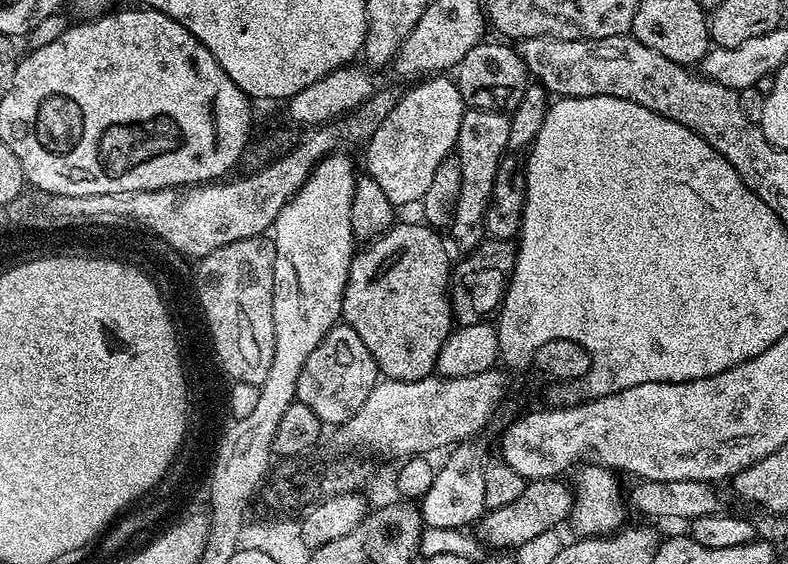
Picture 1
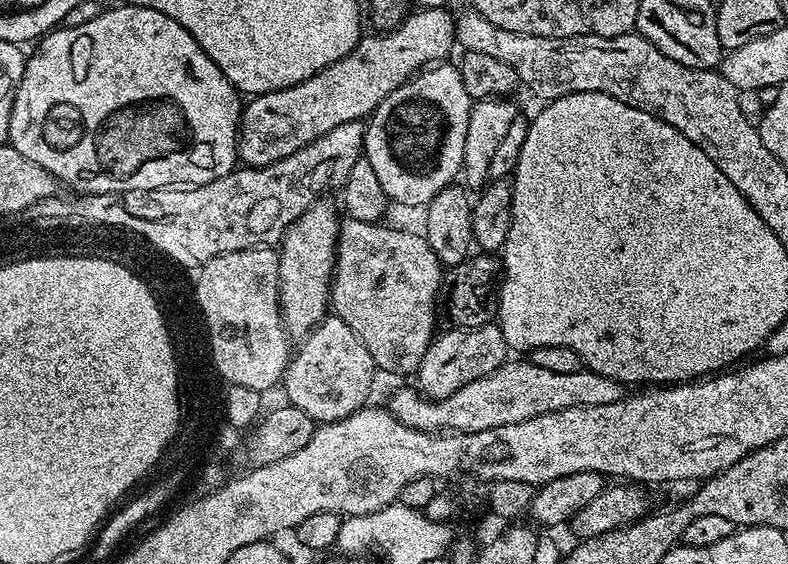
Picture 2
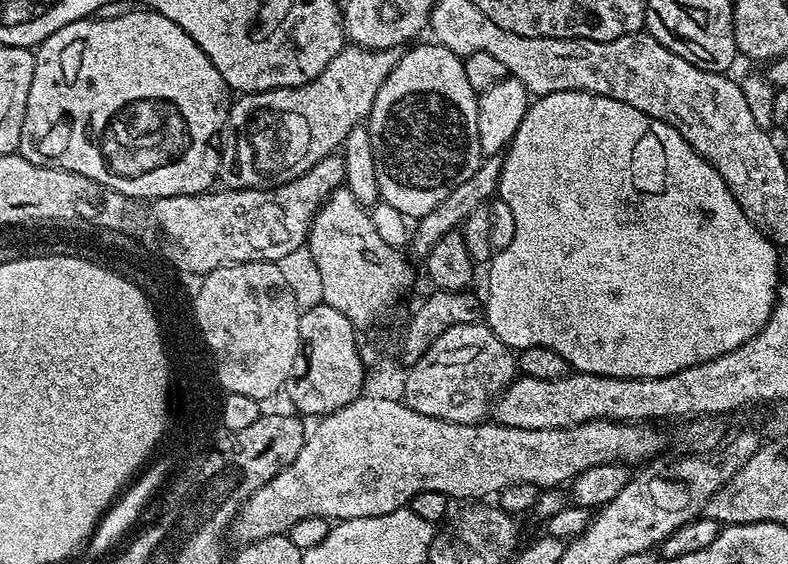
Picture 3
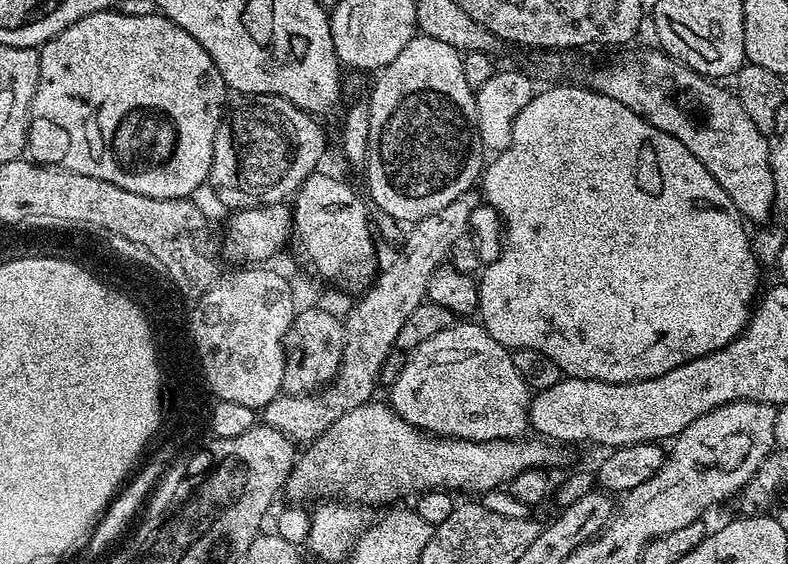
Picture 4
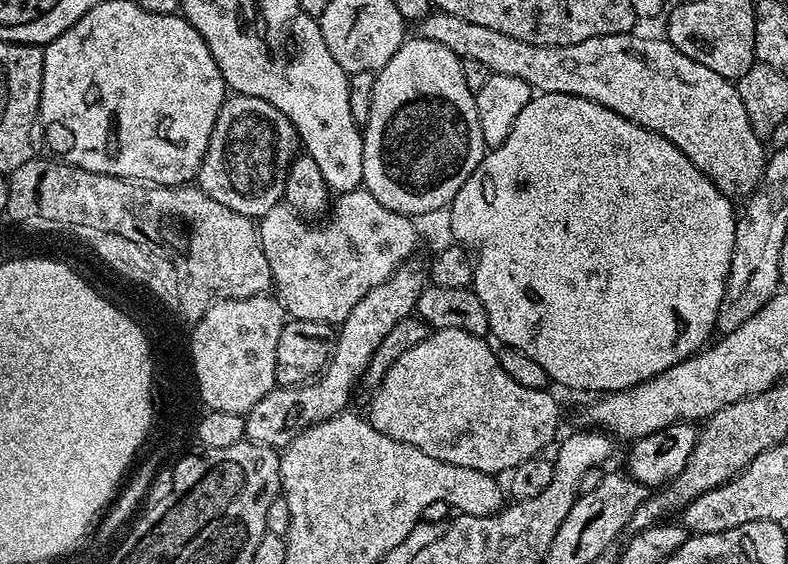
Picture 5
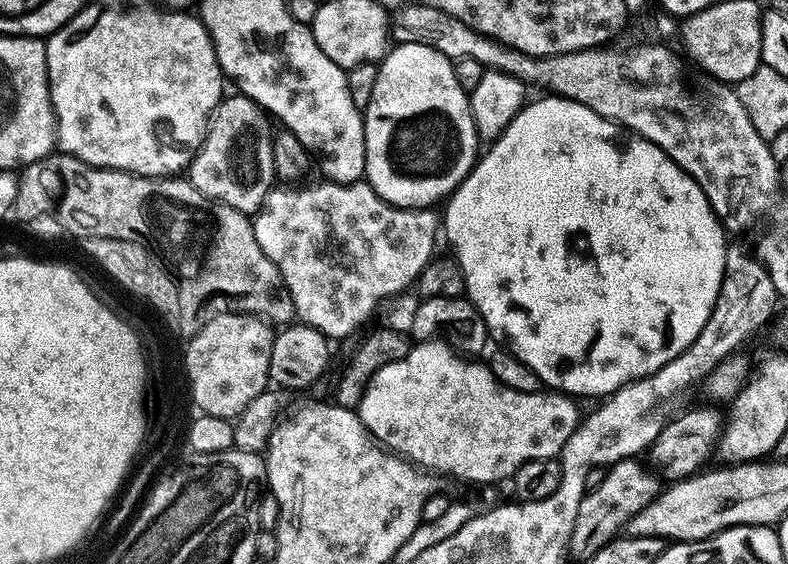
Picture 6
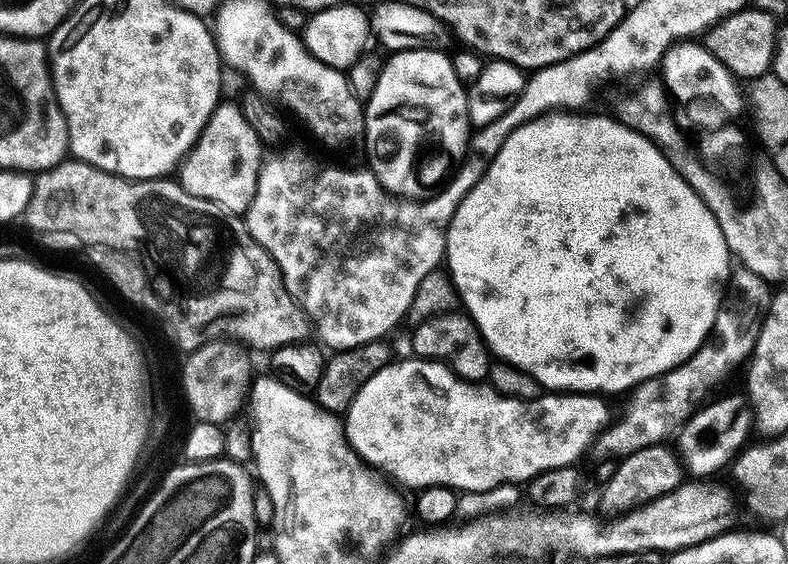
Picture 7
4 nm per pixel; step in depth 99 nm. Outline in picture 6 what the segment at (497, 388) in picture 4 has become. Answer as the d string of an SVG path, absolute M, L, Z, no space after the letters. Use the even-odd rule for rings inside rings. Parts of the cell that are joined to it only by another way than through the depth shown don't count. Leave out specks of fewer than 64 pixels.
M427 340L409 347L406 358L398 358L398 362L390 362L390 366L382 366L382 370L378 370L378 374L372 376L372 381L365 386L360 399L358 415L365 426L365 430L377 445L383 446L389 453L395 453L397 456L403 457L419 469L429 474L439 474L441 477L444 475L453 476L456 480L469 480L472 484L496 484L499 480L507 481L526 462L551 460L559 457L570 438L570 434L574 434L574 430L580 425L582 419L582 412L576 409L576 404L577 401L573 397L555 390L538 392L510 390L510 386L502 386L502 382L498 382L498 378L494 378L494 374L488 368L487 363L471 362L469 359L453 352L443 341Z

